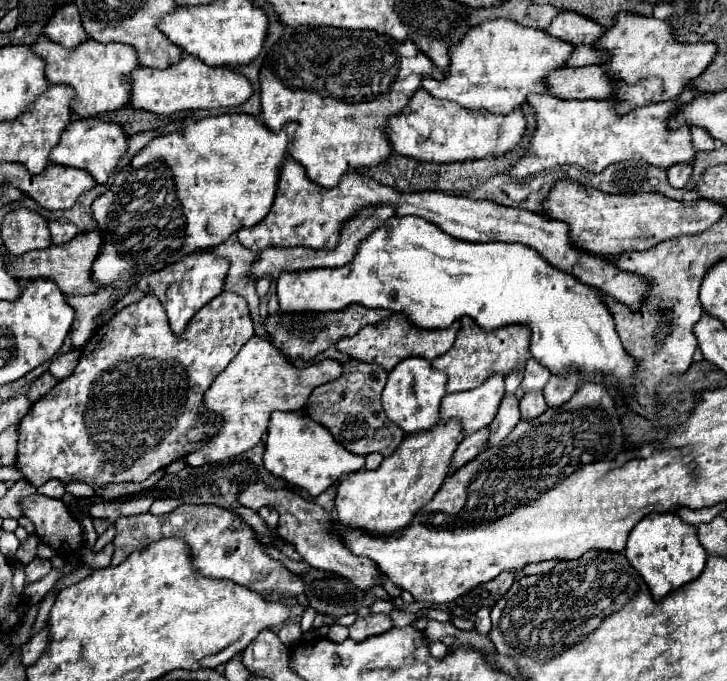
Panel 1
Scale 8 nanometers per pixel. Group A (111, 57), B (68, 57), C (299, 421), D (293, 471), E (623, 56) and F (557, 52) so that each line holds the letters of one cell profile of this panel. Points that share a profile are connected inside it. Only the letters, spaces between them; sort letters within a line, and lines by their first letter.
A B
C D
E
F

